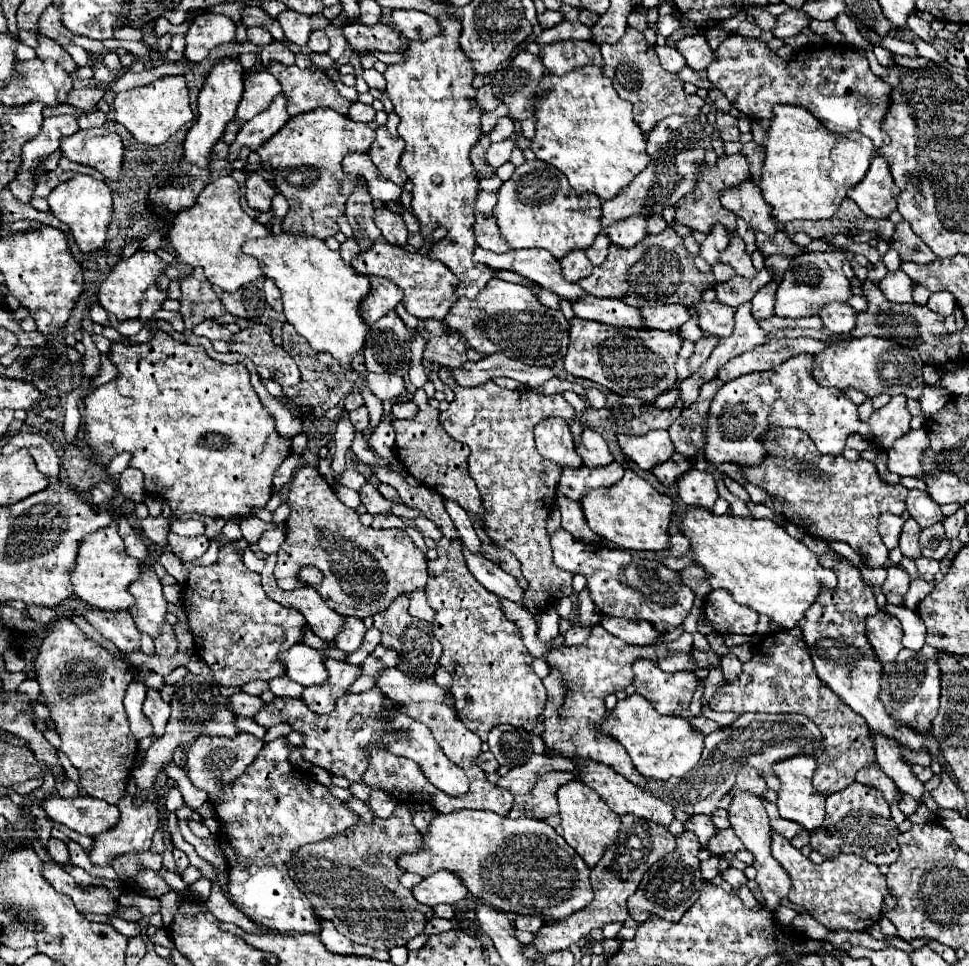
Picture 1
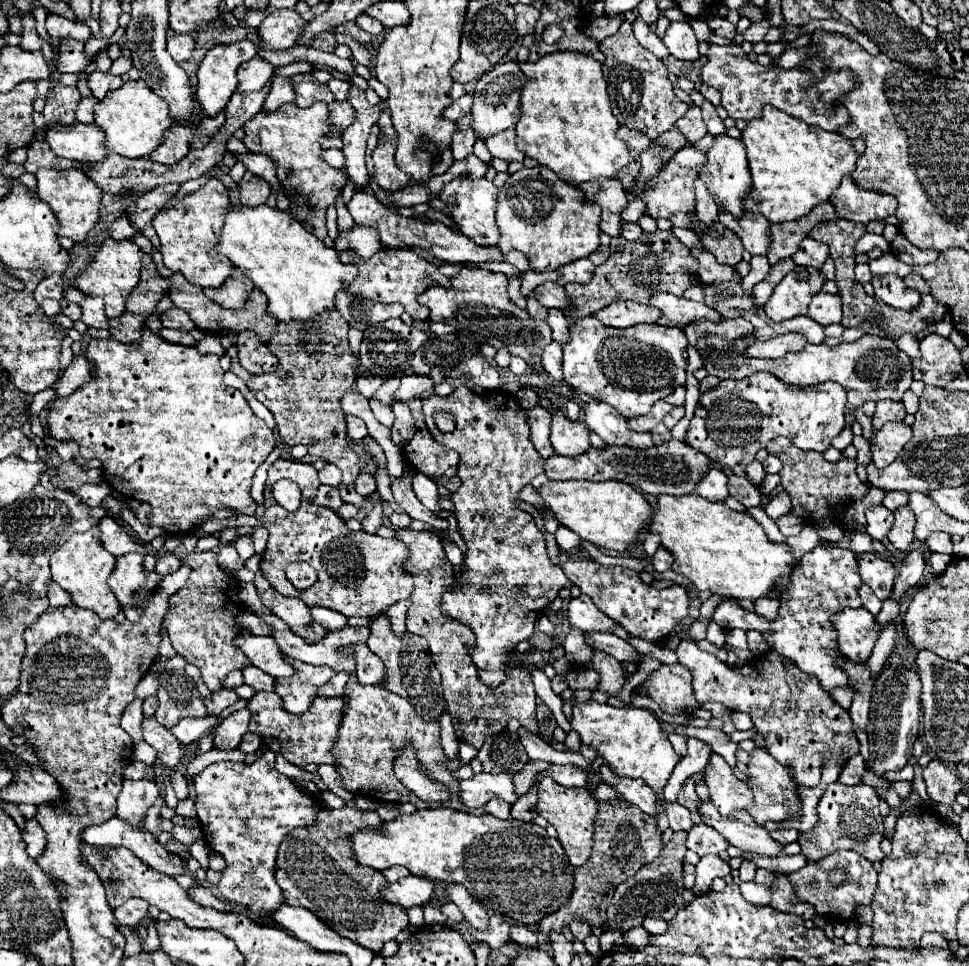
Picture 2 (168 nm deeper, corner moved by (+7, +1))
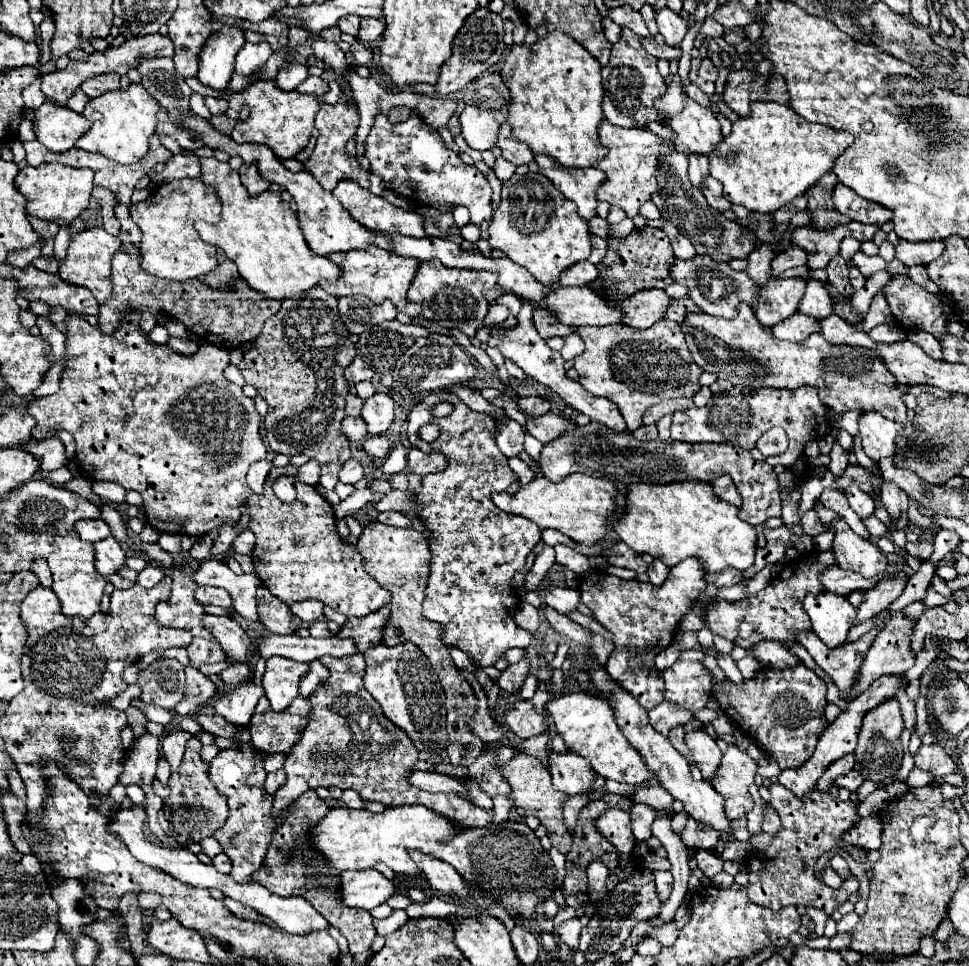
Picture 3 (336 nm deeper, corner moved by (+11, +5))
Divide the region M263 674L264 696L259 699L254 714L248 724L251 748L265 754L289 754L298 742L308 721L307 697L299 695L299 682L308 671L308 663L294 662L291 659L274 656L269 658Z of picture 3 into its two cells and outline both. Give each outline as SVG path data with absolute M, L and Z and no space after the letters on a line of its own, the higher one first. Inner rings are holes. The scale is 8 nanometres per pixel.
M274 656L269 658L263 674L264 696L273 710L282 712L299 695L299 682L308 671L308 663Z
M297 695L285 710L277 712L265 696L259 699L248 724L251 748L265 754L289 754L308 721L307 697Z

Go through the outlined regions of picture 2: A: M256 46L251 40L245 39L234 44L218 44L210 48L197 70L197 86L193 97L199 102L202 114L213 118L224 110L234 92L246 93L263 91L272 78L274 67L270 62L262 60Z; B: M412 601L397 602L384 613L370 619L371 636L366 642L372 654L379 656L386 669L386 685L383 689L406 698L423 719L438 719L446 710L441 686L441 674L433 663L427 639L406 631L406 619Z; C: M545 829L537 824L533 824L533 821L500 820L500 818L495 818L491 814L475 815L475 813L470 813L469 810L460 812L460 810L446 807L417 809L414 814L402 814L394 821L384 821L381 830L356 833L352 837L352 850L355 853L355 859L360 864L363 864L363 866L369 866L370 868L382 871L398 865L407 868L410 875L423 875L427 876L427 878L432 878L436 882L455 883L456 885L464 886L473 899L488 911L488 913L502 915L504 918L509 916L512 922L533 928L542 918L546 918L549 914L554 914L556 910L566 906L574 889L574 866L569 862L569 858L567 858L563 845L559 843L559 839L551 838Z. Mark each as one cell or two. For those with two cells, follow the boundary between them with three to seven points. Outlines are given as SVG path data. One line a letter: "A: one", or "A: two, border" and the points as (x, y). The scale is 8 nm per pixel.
A: two, border (256, 55), (244, 61), (236, 69), (236, 91)
B: two, border (385, 613), (390, 621), (390, 627), (396, 634), (407, 632)
C: one

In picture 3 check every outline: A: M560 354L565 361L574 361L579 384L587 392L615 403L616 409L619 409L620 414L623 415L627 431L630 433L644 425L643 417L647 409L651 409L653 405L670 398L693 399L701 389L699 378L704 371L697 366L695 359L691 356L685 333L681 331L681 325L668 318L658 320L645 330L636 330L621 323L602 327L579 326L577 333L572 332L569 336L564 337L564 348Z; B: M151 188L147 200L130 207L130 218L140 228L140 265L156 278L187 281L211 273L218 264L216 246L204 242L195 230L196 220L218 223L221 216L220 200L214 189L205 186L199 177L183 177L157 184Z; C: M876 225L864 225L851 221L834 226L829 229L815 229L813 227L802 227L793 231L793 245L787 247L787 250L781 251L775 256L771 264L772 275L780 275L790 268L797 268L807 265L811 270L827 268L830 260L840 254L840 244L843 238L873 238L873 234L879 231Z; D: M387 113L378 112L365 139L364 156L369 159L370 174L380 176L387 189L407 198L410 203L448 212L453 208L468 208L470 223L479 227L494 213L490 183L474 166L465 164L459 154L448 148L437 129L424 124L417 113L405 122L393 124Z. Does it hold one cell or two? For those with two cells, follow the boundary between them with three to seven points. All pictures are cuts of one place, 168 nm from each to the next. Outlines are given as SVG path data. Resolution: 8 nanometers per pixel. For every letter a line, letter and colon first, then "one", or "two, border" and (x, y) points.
A: two, border (578, 332), (578, 336), (584, 343), (585, 348), (574, 360)
B: one
C: two, border (793, 245), (799, 245), (806, 252), (806, 264)
D: one

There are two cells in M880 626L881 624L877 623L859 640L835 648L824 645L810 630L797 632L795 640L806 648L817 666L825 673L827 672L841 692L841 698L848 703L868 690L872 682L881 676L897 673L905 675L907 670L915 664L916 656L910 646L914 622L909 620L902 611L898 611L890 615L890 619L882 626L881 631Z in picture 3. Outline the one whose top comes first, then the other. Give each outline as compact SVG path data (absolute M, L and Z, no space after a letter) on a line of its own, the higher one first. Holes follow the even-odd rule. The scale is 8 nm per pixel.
M898 611L890 615L890 619L882 627L883 629L873 640L871 647L868 647L868 651L863 656L863 662L860 663L859 671L855 673L855 680L852 683L852 687L846 693L841 693L841 698L847 703L859 697L860 694L863 694L864 691L870 688L872 682L875 682L881 676L897 673L905 675L907 670L915 664L916 656L910 646L914 622L909 620L902 611Z
M880 623L871 627L867 634L853 643L842 644L831 648L819 641L818 636L810 630L801 630L795 635L796 643L806 648L817 666L831 677L841 693L852 687L855 673L859 671L863 656L871 647L871 643L879 635Z

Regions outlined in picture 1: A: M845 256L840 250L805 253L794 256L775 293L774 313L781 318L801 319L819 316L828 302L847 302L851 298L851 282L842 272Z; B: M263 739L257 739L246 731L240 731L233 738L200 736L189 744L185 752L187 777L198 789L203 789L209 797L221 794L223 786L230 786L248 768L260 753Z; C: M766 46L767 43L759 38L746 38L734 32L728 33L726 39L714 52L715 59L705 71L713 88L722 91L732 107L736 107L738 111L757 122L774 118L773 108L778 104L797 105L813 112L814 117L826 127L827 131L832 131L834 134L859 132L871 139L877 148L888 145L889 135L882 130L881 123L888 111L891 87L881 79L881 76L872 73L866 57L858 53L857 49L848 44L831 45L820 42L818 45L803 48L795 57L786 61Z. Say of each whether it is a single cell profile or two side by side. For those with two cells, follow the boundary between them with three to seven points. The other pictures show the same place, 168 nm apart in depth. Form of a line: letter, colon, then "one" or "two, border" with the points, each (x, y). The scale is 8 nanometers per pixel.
A: one
B: one
C: one

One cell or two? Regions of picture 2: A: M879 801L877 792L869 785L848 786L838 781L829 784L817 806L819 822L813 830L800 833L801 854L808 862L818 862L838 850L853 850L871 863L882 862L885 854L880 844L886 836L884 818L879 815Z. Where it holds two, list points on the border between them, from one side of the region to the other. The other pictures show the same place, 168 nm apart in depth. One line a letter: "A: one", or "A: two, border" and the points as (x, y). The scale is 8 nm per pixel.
A: one

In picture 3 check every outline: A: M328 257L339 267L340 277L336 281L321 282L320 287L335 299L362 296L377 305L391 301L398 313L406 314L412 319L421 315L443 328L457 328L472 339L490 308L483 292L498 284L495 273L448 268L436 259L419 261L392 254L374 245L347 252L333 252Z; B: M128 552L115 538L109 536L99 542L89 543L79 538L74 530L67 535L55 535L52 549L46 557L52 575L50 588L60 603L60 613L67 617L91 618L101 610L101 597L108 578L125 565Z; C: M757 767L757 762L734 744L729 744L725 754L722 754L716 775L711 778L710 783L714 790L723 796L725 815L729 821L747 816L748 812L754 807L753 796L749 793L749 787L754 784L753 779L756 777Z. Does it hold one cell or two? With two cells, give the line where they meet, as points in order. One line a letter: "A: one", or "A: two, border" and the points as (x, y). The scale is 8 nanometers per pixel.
A: two, border (419, 261), (408, 286), (406, 299), (417, 302), (421, 306), (421, 315)
B: two, border (93, 543), (94, 567), (107, 579)
C: one

